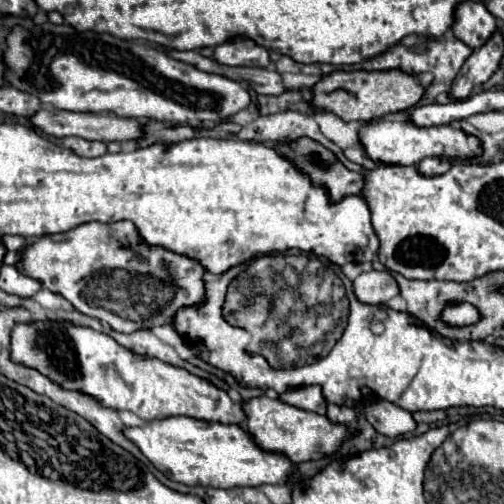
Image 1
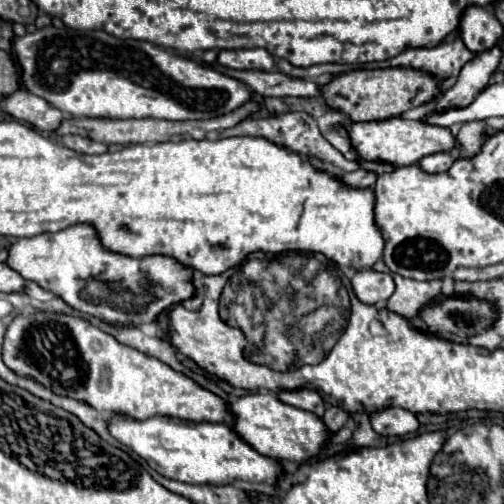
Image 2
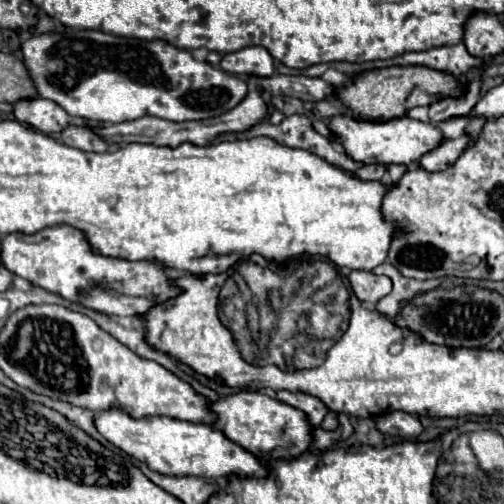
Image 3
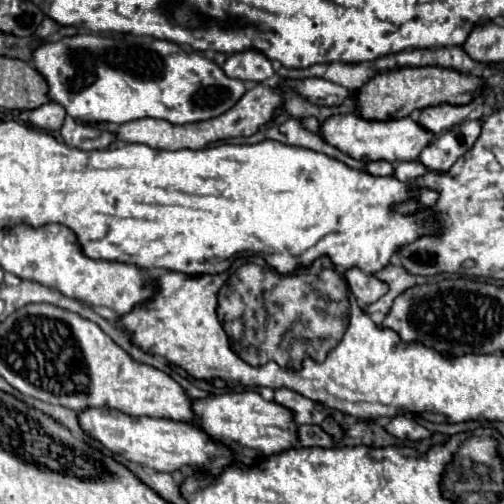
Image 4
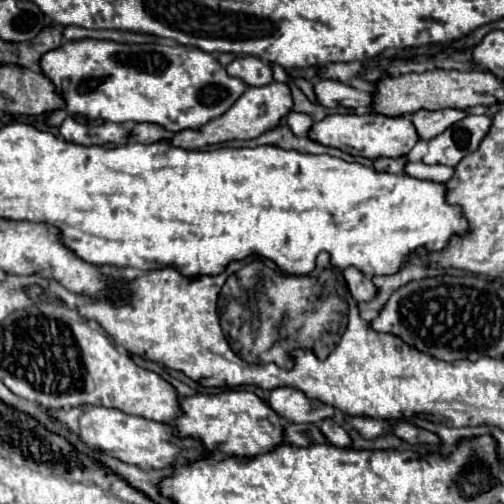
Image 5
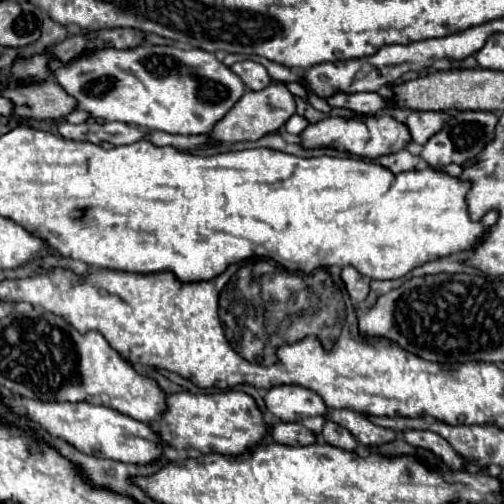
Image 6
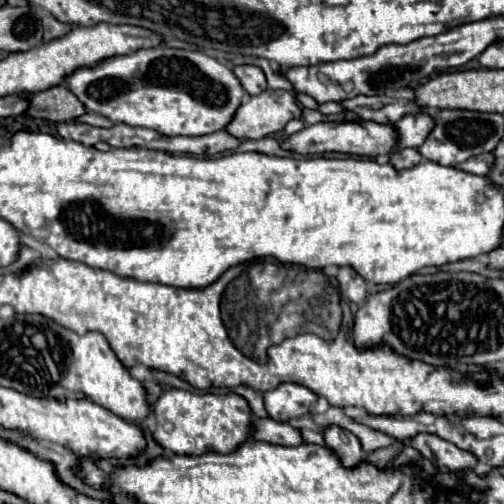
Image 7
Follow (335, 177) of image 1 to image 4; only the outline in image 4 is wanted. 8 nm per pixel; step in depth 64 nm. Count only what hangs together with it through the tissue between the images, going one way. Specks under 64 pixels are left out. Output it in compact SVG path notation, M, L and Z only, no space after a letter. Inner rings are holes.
M376 160L376 162L370 162L366 166L366 172L374 174L374 176L392 176L394 174L394 166L386 160Z

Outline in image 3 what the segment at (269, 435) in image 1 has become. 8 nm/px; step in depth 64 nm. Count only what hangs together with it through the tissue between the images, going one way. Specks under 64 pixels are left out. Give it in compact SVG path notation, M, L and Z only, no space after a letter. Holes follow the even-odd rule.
M242 390L238 394L230 394L216 402L210 402L210 412L216 414L216 420L210 424L212 428L224 432L228 440L240 444L244 450L252 452L262 462L276 458L274 454L278 450L280 458L296 458L310 448L312 426L306 422L304 412L284 402L278 402L276 398L268 398L258 390Z

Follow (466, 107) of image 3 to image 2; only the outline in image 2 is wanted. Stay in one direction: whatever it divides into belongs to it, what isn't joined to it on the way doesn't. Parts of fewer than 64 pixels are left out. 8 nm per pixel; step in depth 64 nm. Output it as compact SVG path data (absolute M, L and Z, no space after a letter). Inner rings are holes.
M494 46L492 50L486 50L468 62L460 72L458 82L436 100L436 110L442 112L448 108L466 108L472 104L472 100L486 88L488 78L496 70L500 58L502 50Z

